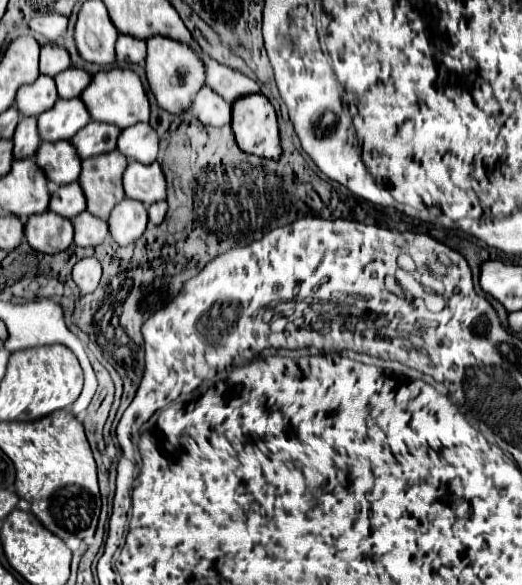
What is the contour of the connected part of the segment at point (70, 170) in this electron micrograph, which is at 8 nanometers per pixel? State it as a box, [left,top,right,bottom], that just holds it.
[35,141,81,185]

